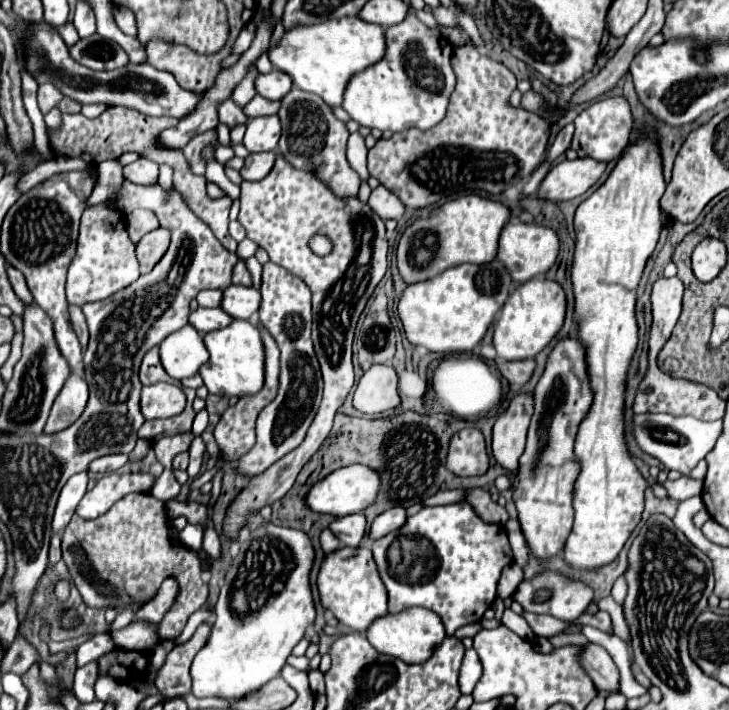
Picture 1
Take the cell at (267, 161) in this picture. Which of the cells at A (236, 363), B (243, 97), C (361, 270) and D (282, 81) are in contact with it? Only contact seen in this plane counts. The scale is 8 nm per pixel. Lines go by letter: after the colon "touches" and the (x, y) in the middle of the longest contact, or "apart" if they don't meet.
A: apart
B: apart
C: touches (266, 174)
D: apart

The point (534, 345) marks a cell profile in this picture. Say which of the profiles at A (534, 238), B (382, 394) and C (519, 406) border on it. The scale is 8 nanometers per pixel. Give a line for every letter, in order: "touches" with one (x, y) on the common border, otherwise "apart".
A: touches (529, 279)
B: apart
C: apart

